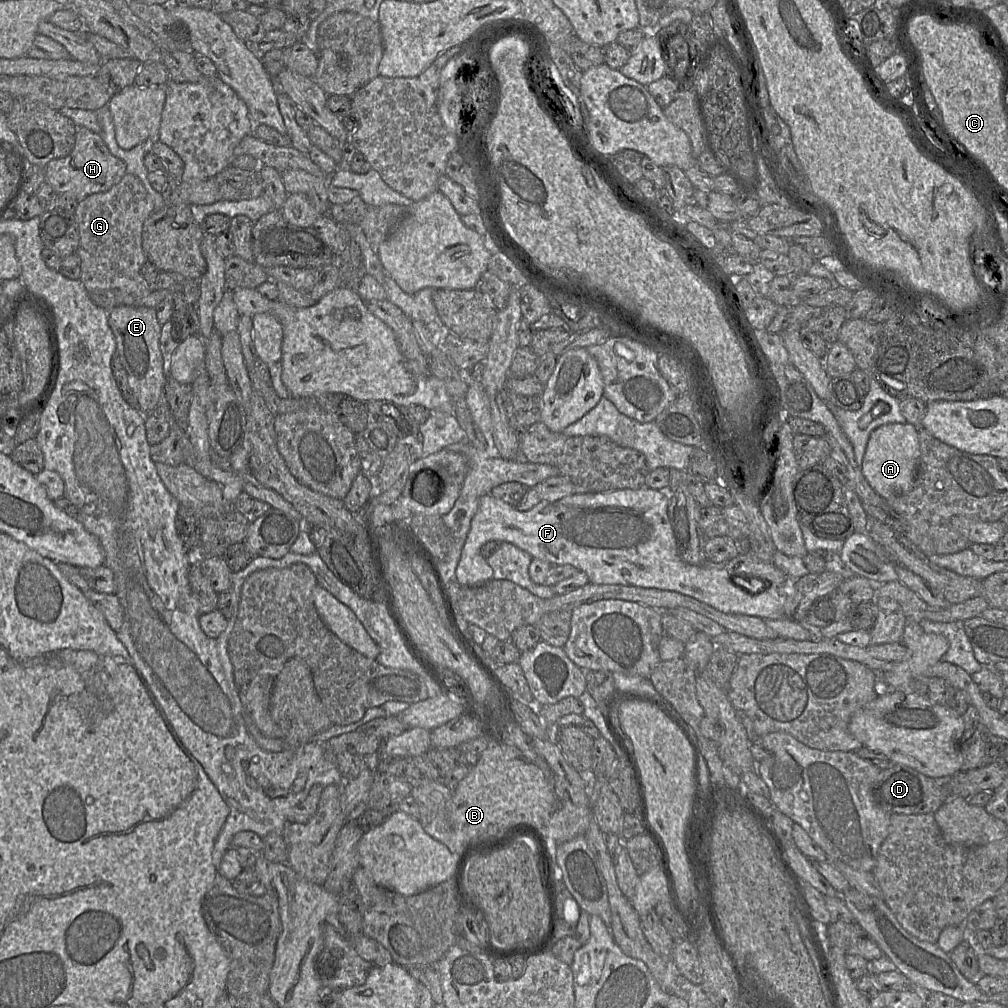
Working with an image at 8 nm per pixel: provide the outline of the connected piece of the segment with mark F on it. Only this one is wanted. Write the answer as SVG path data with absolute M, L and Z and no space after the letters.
M648 487L640 488L637 490L617 489L613 491L605 491L605 492L600 492L600 493L573 494L573 495L561 498L559 500L556 500L556 501L541 500L537 505L535 505L533 508L527 511L519 511L515 508L515 506L512 506L498 498L495 498L491 494L484 495L480 498L477 512L475 513L471 521L470 531L467 535L467 539L462 550L461 558L456 569L456 580L461 585L464 585L466 587L473 587L473 586L477 586L480 584L484 584L493 579L494 571L491 568L491 566L487 563L487 561L482 557L480 553L480 549L486 542L494 540L494 541L502 541L502 542L511 543L517 546L518 548L528 552L533 558L538 558L540 560L549 562L552 565L563 565L563 564L572 565L578 570L583 571L587 574L589 578L589 583L635 586L635 587L642 587L642 588L654 588L654 589L665 590L665 591L673 591L673 592L677 592L677 593L692 597L700 602L708 604L709 606L719 611L729 613L729 614L750 615L750 616L760 617L764 620L788 618L786 617L785 604L786 604L786 599L787 599L787 589L789 587L790 578L788 578L788 584L782 585L779 587L774 587L770 584L766 585L761 580L754 579L754 581L757 582L758 585L753 585L753 589L757 589L761 585L761 590L757 593L749 593L752 587L749 587L748 585L745 585L744 583L740 583L738 579L751 581L750 579L746 579L740 576L732 577L731 574L722 566L711 563L709 561L706 561L706 563L701 566L690 565L682 561L677 551L676 539L675 539L674 532L673 532L673 529L672 529L672 526L670 524L670 520L668 517L668 505L669 505L669 496L667 495L665 491L655 490L655 489L651 489Z

